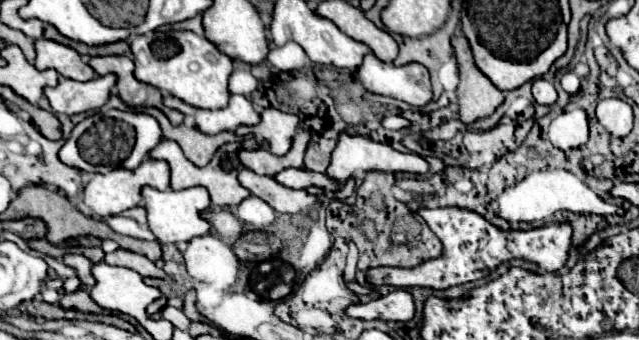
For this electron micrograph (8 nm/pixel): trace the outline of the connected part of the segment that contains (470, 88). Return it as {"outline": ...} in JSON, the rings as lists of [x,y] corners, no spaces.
{"outline":[[[455,36],[453,50],[459,64],[459,120],[471,124],[473,120],[491,116],[503,102],[503,92],[475,66],[471,46],[465,36]]]}

